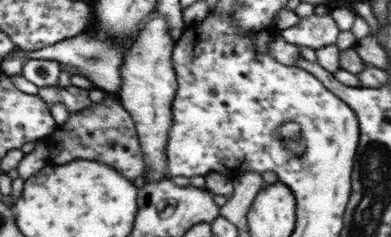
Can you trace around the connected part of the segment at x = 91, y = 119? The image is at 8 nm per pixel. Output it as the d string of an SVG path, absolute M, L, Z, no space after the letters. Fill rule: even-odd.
M109 93L102 103L93 103L87 109L71 114L71 117L57 126L52 136L45 136L42 141L48 147L48 164L64 165L74 159L106 161L106 165L119 170L131 182L138 177L145 177L148 163L138 138L137 122L130 116L129 110L122 109ZM64 159L64 161L58 161Z

